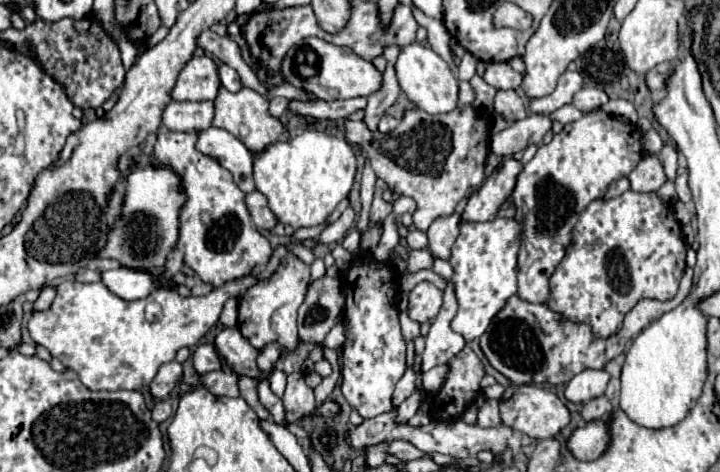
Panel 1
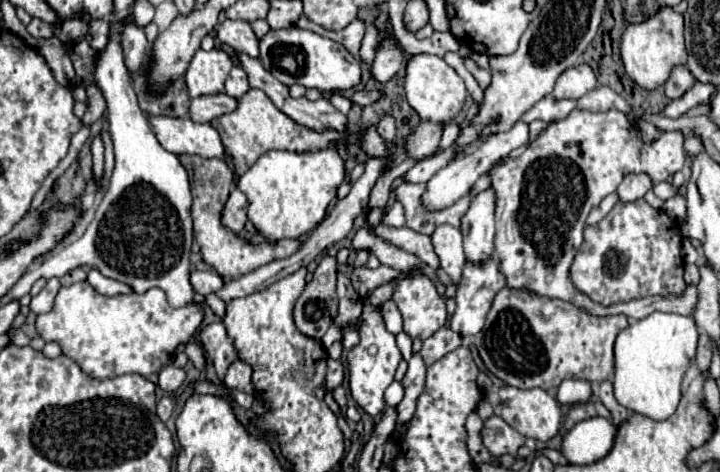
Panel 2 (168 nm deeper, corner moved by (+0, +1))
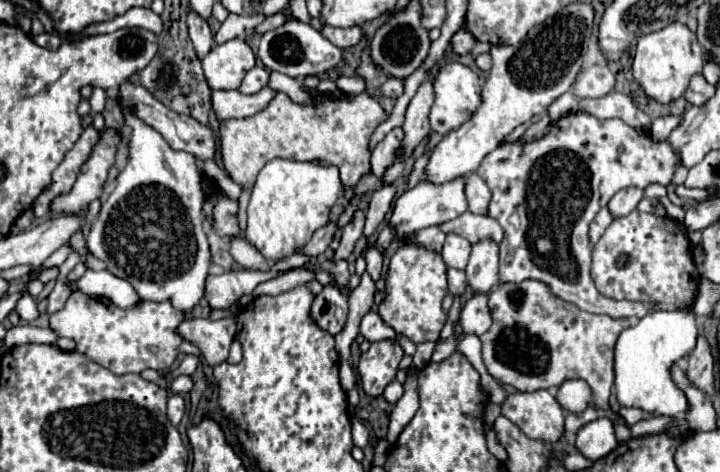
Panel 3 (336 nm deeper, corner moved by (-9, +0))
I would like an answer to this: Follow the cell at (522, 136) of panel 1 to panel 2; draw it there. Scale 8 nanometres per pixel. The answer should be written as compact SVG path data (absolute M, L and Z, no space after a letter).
M519 121L515 123L507 133L497 133L493 137L489 137L487 141L479 143L475 149L467 151L461 159L453 159L447 167L439 169L429 181L427 181L427 189L421 195L421 203L427 211L441 211L451 207L455 201L459 201L461 197L465 197L469 193L469 187L473 187L473 183L487 171L491 169L491 163L495 163L499 157L507 157L511 151L515 151L517 147L523 147L529 143L529 127L527 123Z

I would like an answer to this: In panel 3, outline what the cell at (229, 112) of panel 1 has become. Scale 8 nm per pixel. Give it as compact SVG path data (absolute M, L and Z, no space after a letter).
M276 92L272 102L254 116L220 122L220 146L224 168L242 188L252 188L258 172L274 158L334 164L340 168L344 186L356 186L358 178L370 172L368 140L380 122L386 120L382 106L368 94L332 98L320 96L314 106L294 104L286 94Z

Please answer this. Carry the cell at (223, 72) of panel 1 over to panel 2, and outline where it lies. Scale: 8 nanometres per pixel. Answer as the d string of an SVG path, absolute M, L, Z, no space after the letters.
M233 67L229 73L229 79L225 83L225 93L231 97L243 97L249 91L249 81L247 81L247 73L241 67Z

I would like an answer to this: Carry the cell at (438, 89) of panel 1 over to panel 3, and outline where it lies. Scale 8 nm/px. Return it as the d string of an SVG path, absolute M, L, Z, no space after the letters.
M448 62L440 66L432 74L432 86L434 86L434 104L430 110L430 124L434 132L448 134L460 128L464 122L472 118L472 114L480 106L480 78L460 62Z

